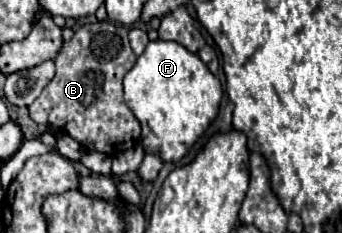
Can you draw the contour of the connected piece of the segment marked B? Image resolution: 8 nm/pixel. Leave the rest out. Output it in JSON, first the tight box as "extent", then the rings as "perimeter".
{"extent":[29,21,141,157],"perimeter":[[[97,21],[79,27],[73,39],[65,41],[57,53],[57,73],[29,107],[31,119],[69,133],[87,151],[105,151],[105,155],[113,157],[131,149],[139,143],[141,125],[123,101],[123,77],[135,65],[135,59],[125,25]]]}

